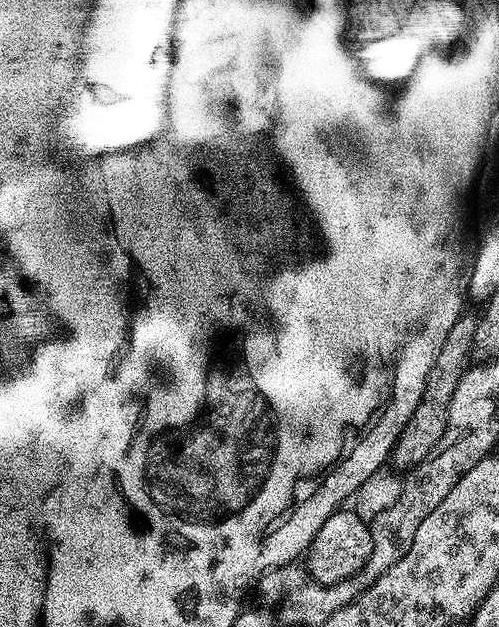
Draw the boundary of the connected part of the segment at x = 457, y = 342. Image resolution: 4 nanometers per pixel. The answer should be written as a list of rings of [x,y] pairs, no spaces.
[[[475,314],[461,315],[457,318],[457,322],[453,322],[448,336],[445,337],[445,343],[442,344],[441,351],[438,352],[433,367],[429,370],[429,378],[425,378],[425,390],[421,390],[421,402],[417,402],[417,410],[413,410],[409,422],[405,422],[405,428],[401,430],[395,449],[391,451],[389,460],[392,465],[395,463],[397,467],[403,468],[402,470],[413,469],[422,460],[426,460],[441,442],[449,422],[449,406],[453,402],[457,382],[461,382],[461,378],[473,363],[478,322],[479,316]]]

